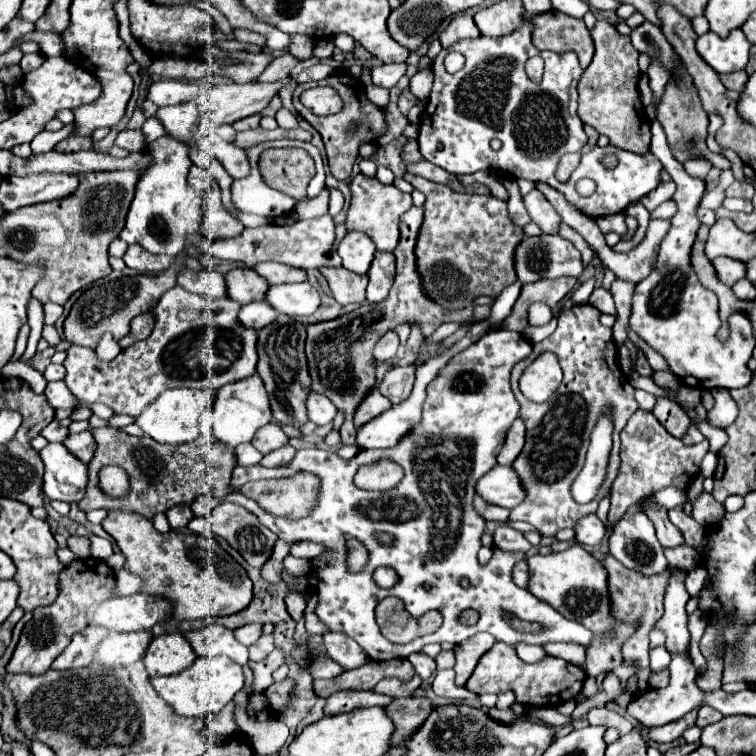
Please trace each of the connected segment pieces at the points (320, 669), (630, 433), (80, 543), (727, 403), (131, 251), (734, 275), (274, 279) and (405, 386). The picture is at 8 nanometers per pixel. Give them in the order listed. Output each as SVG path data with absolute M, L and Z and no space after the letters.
M312 637L312 641L308 643L312 649L316 649L316 655L310 663L310 669L308 673L314 677L314 679L332 679L336 675L342 673L342 667L338 663L334 663L328 655L326 655L326 649L322 645L322 637Z
M638 409L626 423L620 433L620 469L612 483L612 505L608 511L608 523L614 525L626 513L626 509L650 493L656 493L664 487L686 487L694 481L700 472L700 463L708 453L708 439L698 445L686 447L680 439L666 433L658 419L644 409Z
M70 537L68 539L68 549L74 551L78 557L88 557L88 547L90 547L90 541L86 537Z
M714 389L714 407L707 412L708 422L716 428L725 428L738 417L738 407L728 389Z
M130 245L122 259L130 269L136 269L140 273L162 273L174 267L174 257L148 253L142 245Z
M716 257L712 261L712 265L716 269L716 277L726 285L734 285L738 279L742 279L746 275L746 265L742 261L730 259L730 257Z
M260 263L254 267L254 271L264 277L270 285L276 283L292 283L292 281L306 281L304 269L294 269L282 263Z
M411 364L407 367L392 367L384 381L378 385L380 393L386 395L392 403L402 403L410 391L412 391L412 385L415 382L416 366Z

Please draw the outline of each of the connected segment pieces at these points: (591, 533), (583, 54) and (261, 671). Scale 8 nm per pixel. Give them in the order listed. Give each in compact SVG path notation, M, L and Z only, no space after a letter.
M588 515L588 517L582 517L576 527L576 541L582 543L582 545L598 545L606 533L606 527L604 523L596 517L596 515Z
M548 11L534 17L532 43L540 51L574 51L582 69L590 65L594 55L594 43L584 21L568 17L560 11Z
M274 649L264 661L260 663L250 663L252 673L254 673L254 681L252 681L252 689L254 691L266 691L272 685L272 673L284 663L284 653L280 649Z

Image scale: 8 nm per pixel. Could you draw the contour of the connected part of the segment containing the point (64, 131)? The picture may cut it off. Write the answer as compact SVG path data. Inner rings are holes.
M76 123L64 125L64 127L62 127L60 131L56 131L56 133L52 133L52 131L42 131L42 133L39 133L34 137L30 144L32 153L40 154L44 153L44 151L54 149L54 145L56 145L60 139L72 135L74 131L76 131Z

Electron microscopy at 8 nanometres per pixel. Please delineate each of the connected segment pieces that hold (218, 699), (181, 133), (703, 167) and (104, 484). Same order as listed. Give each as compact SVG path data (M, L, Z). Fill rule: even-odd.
M196 657L188 669L168 677L154 677L150 681L156 693L174 709L174 713L182 717L206 717L218 713L226 703L232 701L234 693L244 685L244 673L242 667L230 657Z
M230 83L230 85L210 85L206 89L202 89L200 95L196 95L192 101L184 101L184 105L170 105L170 107L160 107L156 111L156 119L162 123L166 135L170 135L172 139L188 145L190 149L190 159L192 163L208 169L210 165L210 155L202 153L198 149L198 139L214 133L220 125L230 125L238 119L244 119L248 115L260 113L270 97L278 91L280 83L246 83L246 85L238 85L238 83Z
M707 159L688 160L684 164L685 170L693 177L704 180L712 167L712 163Z
M106 465L100 469L100 489L110 497L124 497L124 493L128 493L128 475L116 465Z

